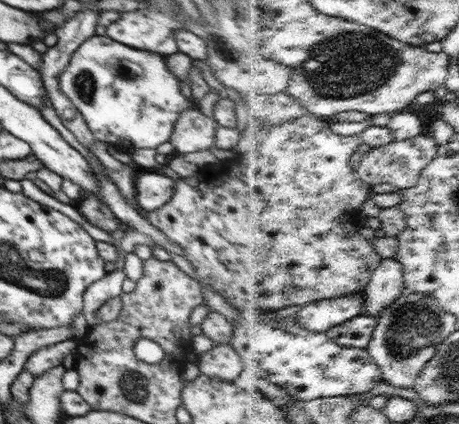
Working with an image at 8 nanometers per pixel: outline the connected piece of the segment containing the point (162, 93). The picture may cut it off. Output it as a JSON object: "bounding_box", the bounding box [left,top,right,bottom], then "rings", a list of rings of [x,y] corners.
{"bounding_box":[58,35,196,151],"rings":[[[94,35],[82,42],[72,53],[68,63],[68,67],[58,76],[60,91],[78,109],[96,139],[125,151],[156,148],[163,142],[168,142],[174,132],[174,122],[179,117],[178,114],[196,106],[191,98],[182,95],[180,80],[169,72],[164,56],[126,46],[106,35]]]}

